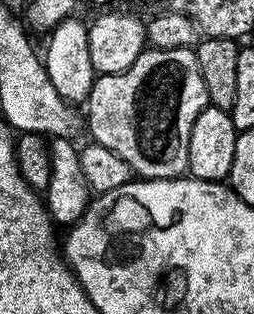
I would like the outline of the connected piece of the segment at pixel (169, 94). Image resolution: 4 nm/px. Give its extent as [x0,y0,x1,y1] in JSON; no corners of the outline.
[84,48,210,179]

